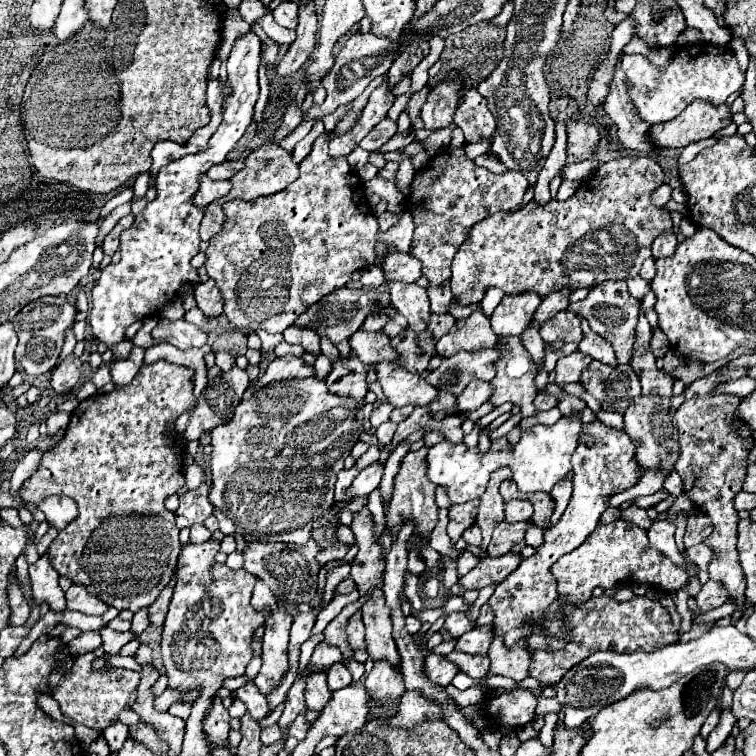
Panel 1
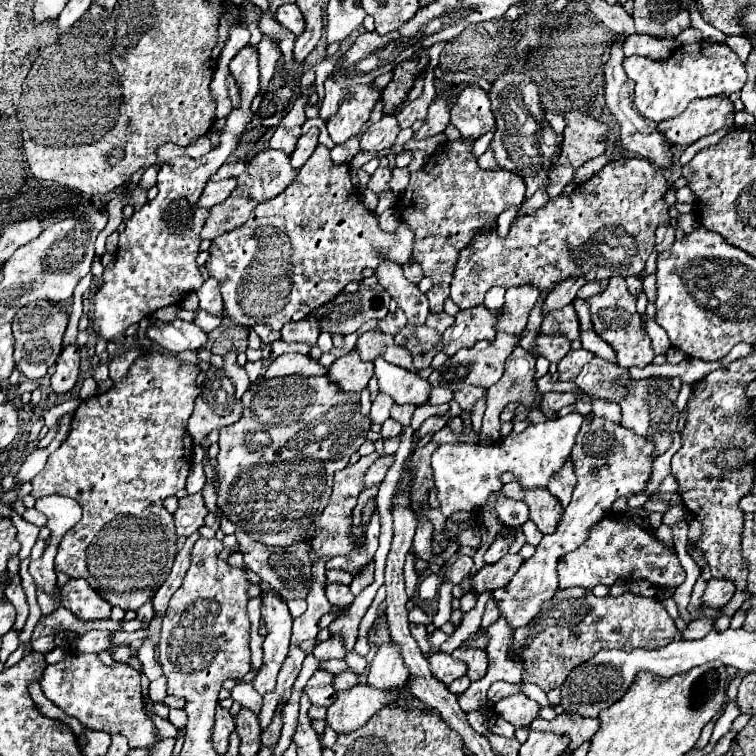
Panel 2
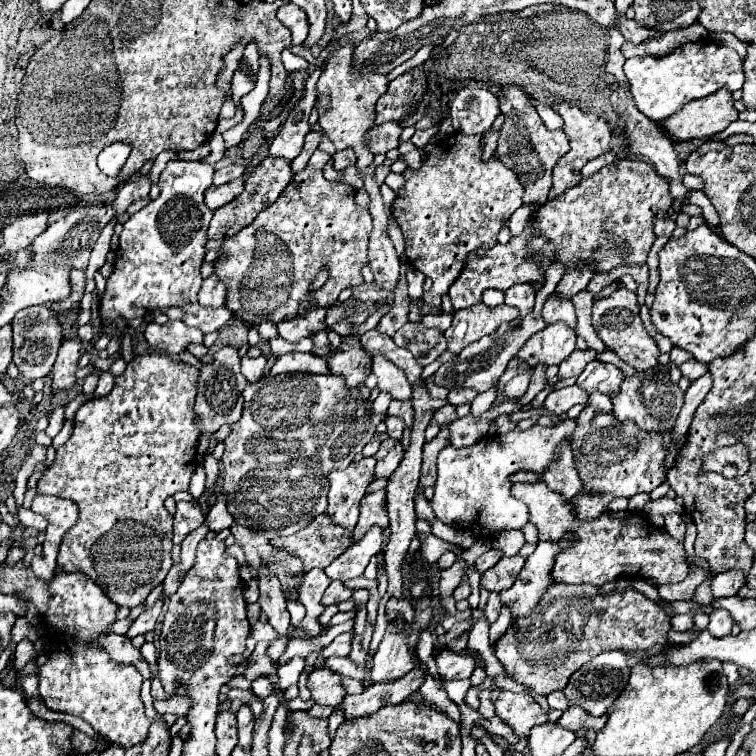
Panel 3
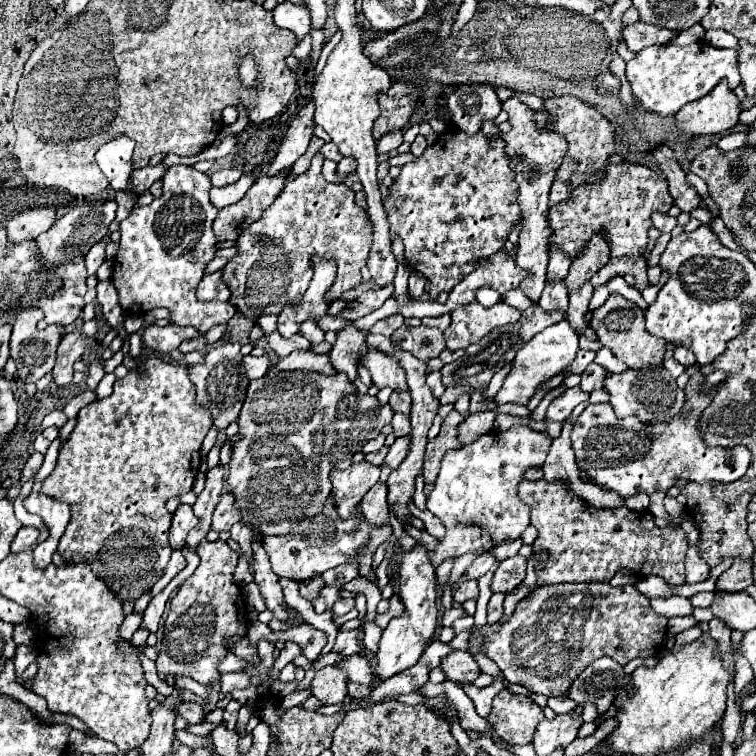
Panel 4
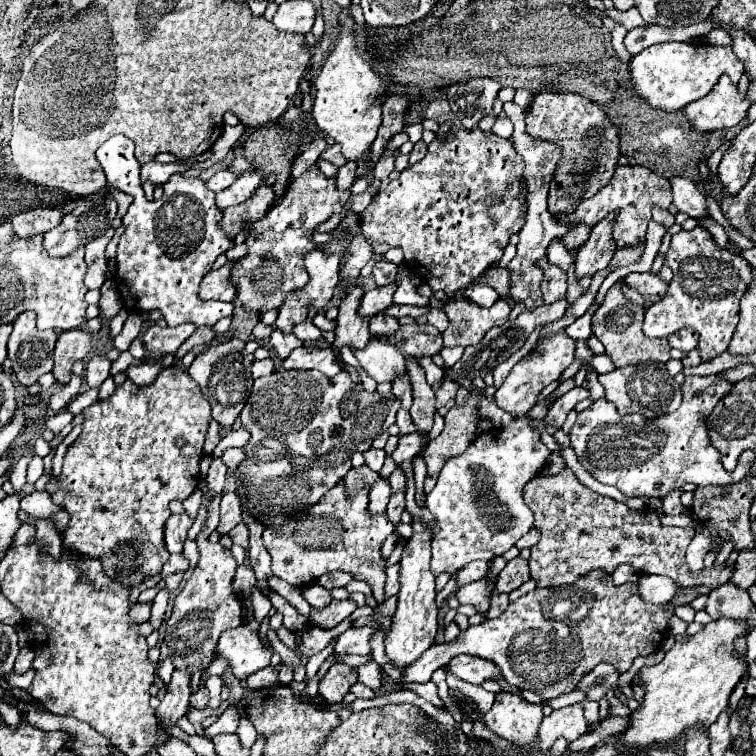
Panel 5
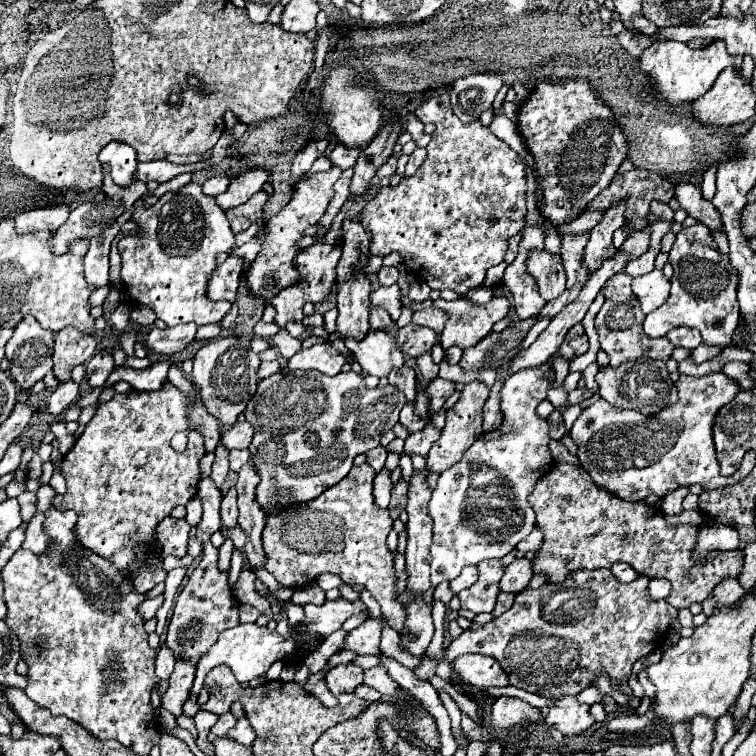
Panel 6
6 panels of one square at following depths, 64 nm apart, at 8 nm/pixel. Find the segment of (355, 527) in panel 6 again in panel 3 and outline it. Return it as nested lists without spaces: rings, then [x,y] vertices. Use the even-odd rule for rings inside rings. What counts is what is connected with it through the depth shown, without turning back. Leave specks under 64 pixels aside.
[[[326,514],[316,516],[300,532],[288,538],[274,538],[270,544],[276,548],[288,548],[294,556],[302,558],[304,572],[312,570],[314,566],[326,568],[348,548],[344,530],[336,526]]]

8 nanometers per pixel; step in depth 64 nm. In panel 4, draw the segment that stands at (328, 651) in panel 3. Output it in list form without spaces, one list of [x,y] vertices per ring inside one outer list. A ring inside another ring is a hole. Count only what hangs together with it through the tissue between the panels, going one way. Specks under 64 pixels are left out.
[[[350,630],[350,632],[338,632],[336,644],[332,648],[332,652],[340,654],[340,656],[350,656],[350,654],[358,654],[358,630]]]

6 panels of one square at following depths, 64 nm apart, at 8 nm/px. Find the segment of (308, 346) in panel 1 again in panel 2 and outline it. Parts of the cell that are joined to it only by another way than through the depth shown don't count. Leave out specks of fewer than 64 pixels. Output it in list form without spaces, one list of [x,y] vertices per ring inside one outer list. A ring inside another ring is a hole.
[[[300,320],[294,324],[286,324],[280,330],[280,334],[282,334],[282,340],[286,342],[304,342],[308,346],[316,346],[320,330],[316,320]]]

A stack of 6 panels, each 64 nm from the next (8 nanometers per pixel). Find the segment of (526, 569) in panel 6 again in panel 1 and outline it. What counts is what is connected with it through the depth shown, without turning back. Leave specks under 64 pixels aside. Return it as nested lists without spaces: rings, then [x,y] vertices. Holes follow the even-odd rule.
[[[508,552],[508,554],[504,554],[504,556],[500,556],[500,558],[490,558],[490,556],[486,556],[486,558],[482,558],[480,562],[478,562],[478,566],[476,568],[472,568],[466,576],[460,576],[458,578],[458,584],[462,586],[462,588],[484,588],[484,586],[490,586],[490,584],[498,584],[498,582],[502,582],[510,572],[514,572],[516,568],[518,568],[518,564],[520,564],[522,560],[520,560],[520,556],[518,554],[514,554],[514,552]]]

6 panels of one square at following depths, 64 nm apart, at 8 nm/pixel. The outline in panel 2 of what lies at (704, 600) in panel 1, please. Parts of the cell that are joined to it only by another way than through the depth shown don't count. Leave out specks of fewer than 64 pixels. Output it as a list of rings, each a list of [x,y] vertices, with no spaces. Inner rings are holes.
[[[712,578],[702,594],[702,604],[706,608],[722,608],[734,594],[734,584],[724,578]]]

